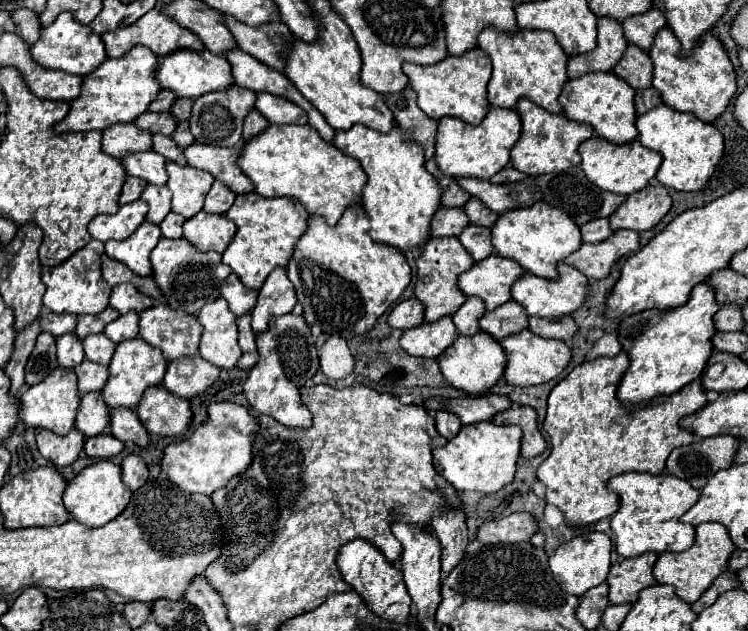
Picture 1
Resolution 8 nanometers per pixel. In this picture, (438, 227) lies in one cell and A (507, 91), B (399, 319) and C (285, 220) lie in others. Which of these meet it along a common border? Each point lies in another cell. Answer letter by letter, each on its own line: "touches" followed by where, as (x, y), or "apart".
A: apart
B: apart
C: apart

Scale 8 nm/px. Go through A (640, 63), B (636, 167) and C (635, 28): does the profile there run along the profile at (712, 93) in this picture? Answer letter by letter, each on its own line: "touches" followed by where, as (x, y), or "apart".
A: touches (652, 67)
B: apart
C: touches (654, 36)

